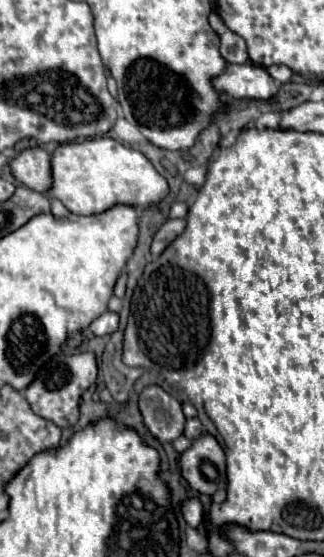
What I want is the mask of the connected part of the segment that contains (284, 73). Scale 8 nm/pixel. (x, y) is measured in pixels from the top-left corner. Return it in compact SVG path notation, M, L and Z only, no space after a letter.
M269 66L267 70L269 70L271 78L275 78L281 84L291 82L291 78L293 78L293 70L289 70L289 66Z

